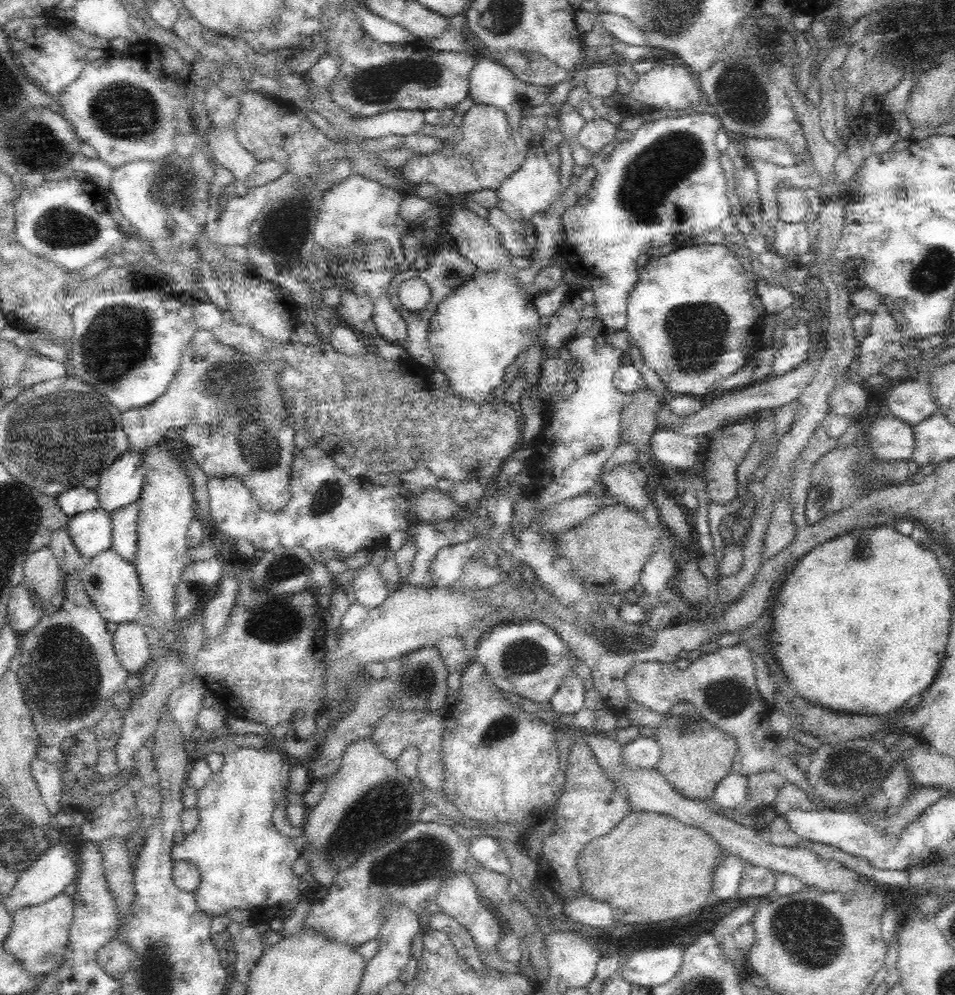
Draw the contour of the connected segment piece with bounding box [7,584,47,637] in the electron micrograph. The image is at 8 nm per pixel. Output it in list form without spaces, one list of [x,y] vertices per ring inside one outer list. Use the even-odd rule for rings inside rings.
[[[23,584],[10,589],[7,602],[7,618],[10,628],[18,636],[26,634],[34,624],[44,618],[47,611],[32,602],[30,590]]]

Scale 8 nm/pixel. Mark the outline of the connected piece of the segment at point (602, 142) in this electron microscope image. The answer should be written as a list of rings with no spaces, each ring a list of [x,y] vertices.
[[[601,115],[592,121],[588,120],[580,129],[576,139],[590,154],[594,152],[605,153],[612,145],[616,144],[618,128],[619,125],[610,123]]]

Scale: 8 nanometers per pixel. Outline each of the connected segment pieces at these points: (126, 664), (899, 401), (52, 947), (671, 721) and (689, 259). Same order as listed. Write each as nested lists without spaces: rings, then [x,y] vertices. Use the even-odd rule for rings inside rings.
[[[135,621],[118,625],[113,636],[113,649],[122,666],[132,675],[141,674],[152,660],[144,627]]]
[[[914,375],[910,382],[890,387],[886,396],[888,414],[896,415],[908,426],[930,418],[938,409],[928,384]]]
[[[60,894],[43,904],[20,908],[12,912],[11,927],[3,948],[8,955],[22,963],[22,967],[35,979],[46,976],[58,968],[64,958],[72,924],[73,898]]]
[[[700,714],[671,716],[651,730],[661,750],[655,769],[682,796],[710,802],[717,784],[732,772],[737,742]]]
[[[699,244],[698,246],[688,246],[688,248],[680,248],[676,252],[670,252],[667,255],[657,258],[650,258],[648,262],[639,267],[639,276],[636,286],[632,288],[630,296],[627,298],[626,326],[625,330],[628,334],[628,342],[640,349],[640,353],[644,357],[644,365],[653,369],[654,372],[662,379],[666,387],[667,395],[693,395],[706,398],[712,396],[710,392],[716,392],[715,385],[720,384],[731,375],[734,375],[740,368],[746,366],[754,352],[760,347],[760,340],[763,333],[763,326],[767,318],[767,312],[762,306],[760,297],[757,293],[757,281],[750,272],[744,269],[744,266],[738,261],[738,257],[734,256],[734,252],[730,252],[726,246],[722,244]]]

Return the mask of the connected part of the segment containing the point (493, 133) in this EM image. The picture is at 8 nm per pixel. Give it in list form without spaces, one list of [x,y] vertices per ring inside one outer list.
[[[474,103],[465,112],[460,124],[461,140],[458,143],[446,143],[441,152],[412,155],[402,165],[401,179],[407,186],[424,183],[434,184],[440,192],[457,195],[469,194],[482,190],[494,189],[516,172],[526,160],[531,146],[519,133],[509,131],[505,111],[496,106]]]

